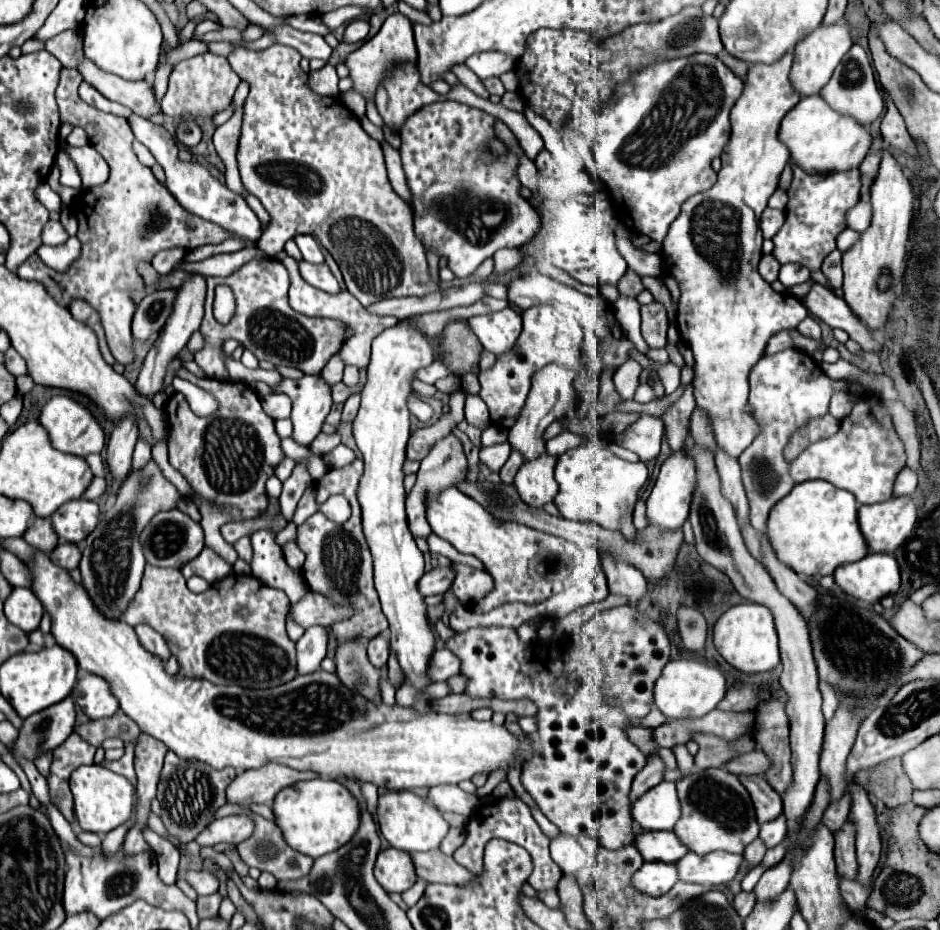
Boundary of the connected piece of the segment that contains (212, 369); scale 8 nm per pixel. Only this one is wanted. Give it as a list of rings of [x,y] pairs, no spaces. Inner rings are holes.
[[[275,258],[265,260],[251,260],[233,272],[227,278],[207,278],[207,300],[205,300],[205,316],[201,322],[199,332],[203,334],[205,346],[193,354],[197,366],[203,370],[207,378],[225,380],[227,366],[225,366],[225,352],[223,342],[227,338],[235,338],[247,350],[251,350],[257,360],[267,360],[275,366],[293,366],[305,374],[319,374],[329,358],[341,348],[345,324],[337,320],[297,320],[297,312],[289,308],[287,302],[287,288],[289,276],[283,264]],[[221,282],[233,282],[235,294],[235,314],[229,324],[219,324],[213,316],[213,296],[215,286]]]

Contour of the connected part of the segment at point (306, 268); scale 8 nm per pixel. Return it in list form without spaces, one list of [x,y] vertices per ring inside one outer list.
[[[301,260],[301,262],[299,262],[299,272],[301,272],[301,276],[303,276],[303,280],[305,280],[307,284],[311,284],[311,286],[315,286],[315,288],[327,292],[327,294],[331,294],[333,288],[335,288],[335,290],[341,290],[339,284],[337,284],[337,280],[335,280],[335,276],[333,276],[331,270],[327,268],[327,264],[315,266],[315,264],[311,264],[311,262],[303,262],[303,260]]]

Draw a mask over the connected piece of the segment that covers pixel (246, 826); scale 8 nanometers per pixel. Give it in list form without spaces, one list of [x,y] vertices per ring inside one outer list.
[[[227,816],[213,820],[207,830],[203,830],[197,838],[201,846],[215,846],[215,844],[239,844],[251,836],[253,820],[247,816]]]

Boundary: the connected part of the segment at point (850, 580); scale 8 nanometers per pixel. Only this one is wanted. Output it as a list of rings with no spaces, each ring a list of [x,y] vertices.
[[[867,554],[859,562],[839,566],[833,574],[835,584],[849,596],[869,604],[899,590],[899,566],[893,554]]]

